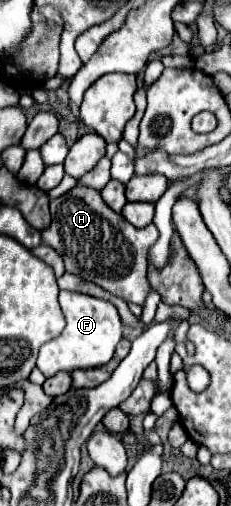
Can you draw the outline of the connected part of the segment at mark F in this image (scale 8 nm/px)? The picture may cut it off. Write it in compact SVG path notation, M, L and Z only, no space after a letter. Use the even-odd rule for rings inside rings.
M60 292L58 300L66 316L66 328L58 338L46 342L40 348L40 356L36 364L40 372L46 378L50 378L58 372L72 372L78 368L98 368L108 364L114 356L118 342L122 340L122 322L116 306L106 300L92 298L78 292Z

